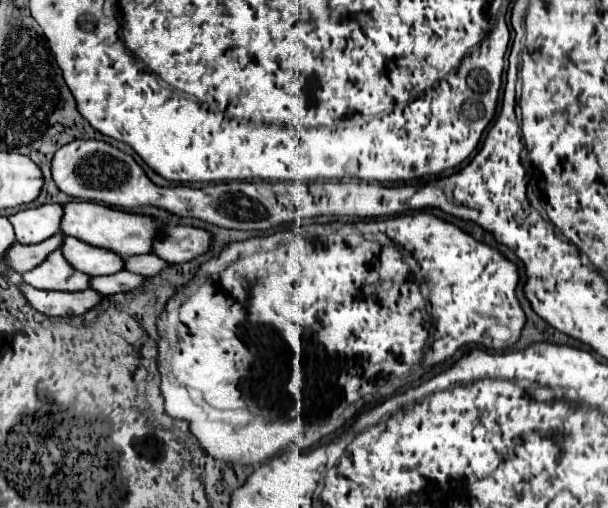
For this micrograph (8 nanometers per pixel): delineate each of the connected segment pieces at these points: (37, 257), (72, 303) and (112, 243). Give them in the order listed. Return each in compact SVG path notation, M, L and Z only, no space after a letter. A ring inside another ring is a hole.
M58 231L58 235L46 239L44 243L36 243L36 245L20 245L16 243L6 257L6 273L10 275L10 271L16 273L26 273L34 267L38 267L52 251L62 247L62 239L66 235L62 231Z
M26 283L18 285L22 293L26 295L28 303L44 313L44 315L82 315L94 309L104 297L94 293L92 289L78 291L78 293L62 293L62 291L42 291L36 287L30 287Z
M72 201L72 203L64 205L64 217L62 217L62 227L60 229L70 237L82 239L82 241L92 243L96 247L116 251L122 257L130 257L130 255L152 253L154 241L156 241L156 237L162 229L162 225L150 215L126 213L126 211L112 209L108 205L90 203L90 201Z

